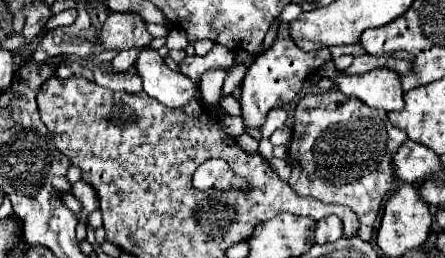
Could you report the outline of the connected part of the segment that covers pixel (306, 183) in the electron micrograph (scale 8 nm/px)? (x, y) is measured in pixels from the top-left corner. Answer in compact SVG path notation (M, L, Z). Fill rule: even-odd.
M323 91L323 93L307 93L295 107L295 129L293 139L287 147L287 165L291 167L289 185L301 197L313 197L323 203L341 203L351 207L359 215L359 237L371 241L373 225L379 215L379 207L395 185L397 177L393 171L393 153L407 141L407 133L397 129L385 111L369 109L357 97L345 97L339 91Z

